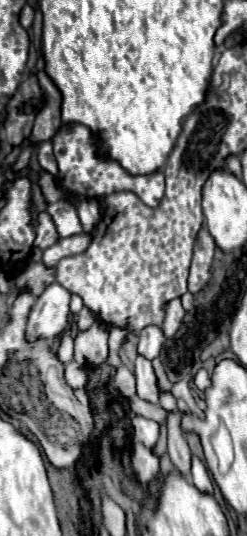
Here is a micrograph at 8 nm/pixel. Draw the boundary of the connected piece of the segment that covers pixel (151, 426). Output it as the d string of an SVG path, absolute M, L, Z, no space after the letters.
M134 417L132 419L132 427L134 427L134 441L140 441L146 447L154 447L158 441L158 423L144 419L144 417Z

